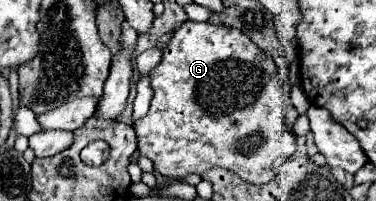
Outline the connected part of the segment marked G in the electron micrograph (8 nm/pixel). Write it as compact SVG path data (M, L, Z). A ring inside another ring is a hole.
M185 22L173 34L173 38L169 40L161 64L151 70L151 86L153 86L153 92L155 92L155 96L151 100L151 108L149 108L149 112L143 118L139 118L139 120L133 122L133 128L137 132L141 156L147 156L149 160L153 160L155 170L161 176L183 178L187 174L203 174L211 166L221 166L221 168L227 168L227 170L235 172L239 178L243 178L249 184L267 184L271 178L275 178L275 172L279 172L279 164L287 162L293 156L293 152L297 150L295 134L291 134L287 130L285 122L283 122L283 116L285 116L285 96L281 92L281 82L279 82L279 76L277 76L277 66L275 66L275 62L261 48L257 48L237 28L229 28L229 26L223 26L223 24L215 26L215 24L209 24L209 22Z

